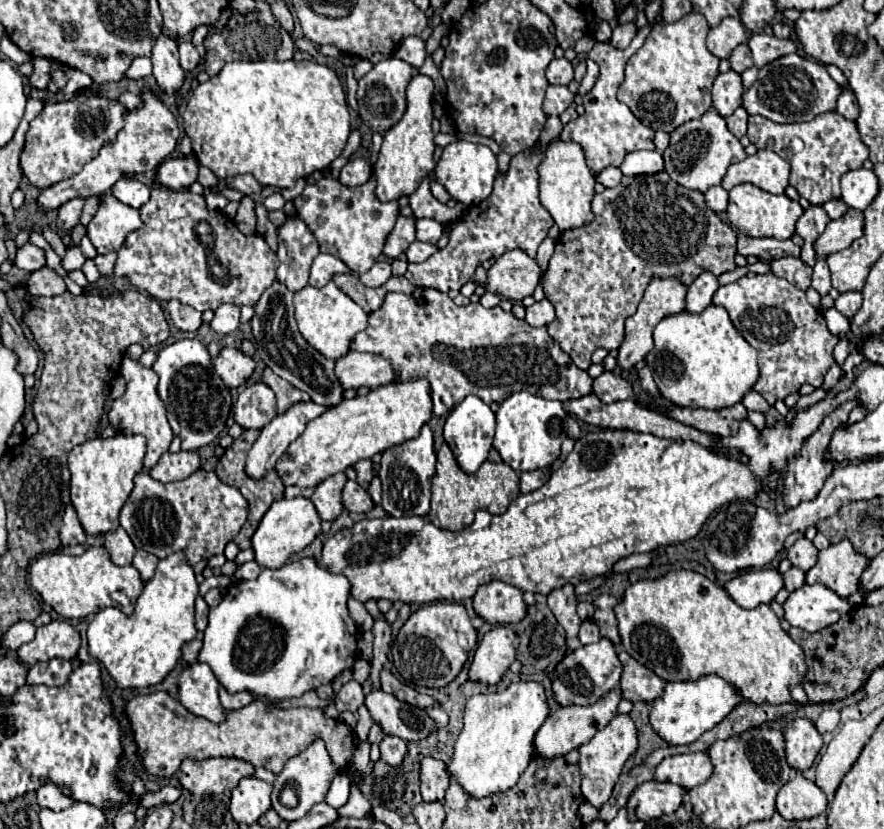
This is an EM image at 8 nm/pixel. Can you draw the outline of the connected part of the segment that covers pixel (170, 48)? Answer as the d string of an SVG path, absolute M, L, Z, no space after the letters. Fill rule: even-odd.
M162 31L152 49L152 63L154 63L154 77L162 91L174 93L184 83L184 69L178 63L178 41Z

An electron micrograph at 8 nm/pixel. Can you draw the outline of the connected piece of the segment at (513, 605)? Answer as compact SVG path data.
M502 581L482 585L474 595L474 611L492 625L518 623L526 617L526 609L524 593Z

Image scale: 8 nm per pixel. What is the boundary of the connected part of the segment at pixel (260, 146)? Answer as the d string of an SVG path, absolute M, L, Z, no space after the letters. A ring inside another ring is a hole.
M232 61L232 63L226 63L218 75L210 77L206 83L200 83L192 91L182 119L184 119L184 131L192 139L194 155L198 157L198 161L204 167L212 169L216 173L216 177L250 173L256 177L256 181L260 185L272 185L278 189L294 187L294 183L300 177L306 177L306 175L312 175L314 171L326 169L336 157L340 157L340 153L348 141L348 135L350 135L350 113L348 113L348 105L346 105L342 85L340 85L340 81L332 69L328 69L326 65L318 65L314 61L300 61L300 63L298 61Z

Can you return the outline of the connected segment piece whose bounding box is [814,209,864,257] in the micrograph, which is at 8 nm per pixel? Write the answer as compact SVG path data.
M848 209L848 211L844 213L844 217L840 217L840 219L828 223L826 231L816 239L814 249L818 251L818 247L822 247L822 255L818 255L818 257L826 257L826 255L830 255L830 253L834 253L834 251L842 251L842 249L850 247L850 245L854 243L854 239L860 239L862 235L864 235L864 213L858 211L858 209Z

